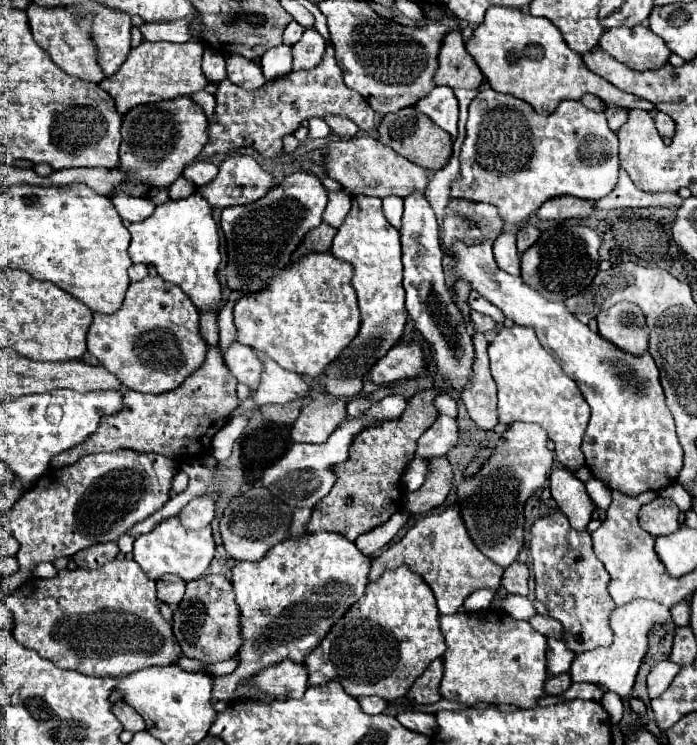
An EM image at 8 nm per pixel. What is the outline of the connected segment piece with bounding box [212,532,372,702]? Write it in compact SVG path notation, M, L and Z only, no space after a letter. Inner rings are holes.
M316 532L304 534L302 538L288 538L276 544L266 556L258 562L238 562L232 570L232 586L236 594L236 604L240 610L240 632L242 646L238 650L238 668L222 678L214 680L212 698L228 702L234 688L258 672L280 664L282 660L292 660L300 664L304 656L326 636L332 624L364 594L368 584L372 558L362 554L354 542L342 534L334 532Z

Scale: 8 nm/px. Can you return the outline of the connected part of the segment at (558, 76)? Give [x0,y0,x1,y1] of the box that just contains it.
[466,6,654,114]

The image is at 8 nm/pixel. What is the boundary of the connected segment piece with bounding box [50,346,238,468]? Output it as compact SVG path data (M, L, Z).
M210 346L204 364L172 392L140 394L126 390L122 412L118 412L118 416L106 416L106 420L102 420L102 428L98 428L98 432L94 432L94 436L86 440L86 444L78 444L78 448L70 448L70 452L54 456L50 466L64 468L84 458L86 454L112 452L118 448L158 452L178 462L200 458L210 452L210 440L228 422L230 412L238 406L236 384L238 382L222 360L220 346Z

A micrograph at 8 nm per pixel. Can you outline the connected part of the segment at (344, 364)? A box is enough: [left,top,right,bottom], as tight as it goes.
[320,194,406,398]

